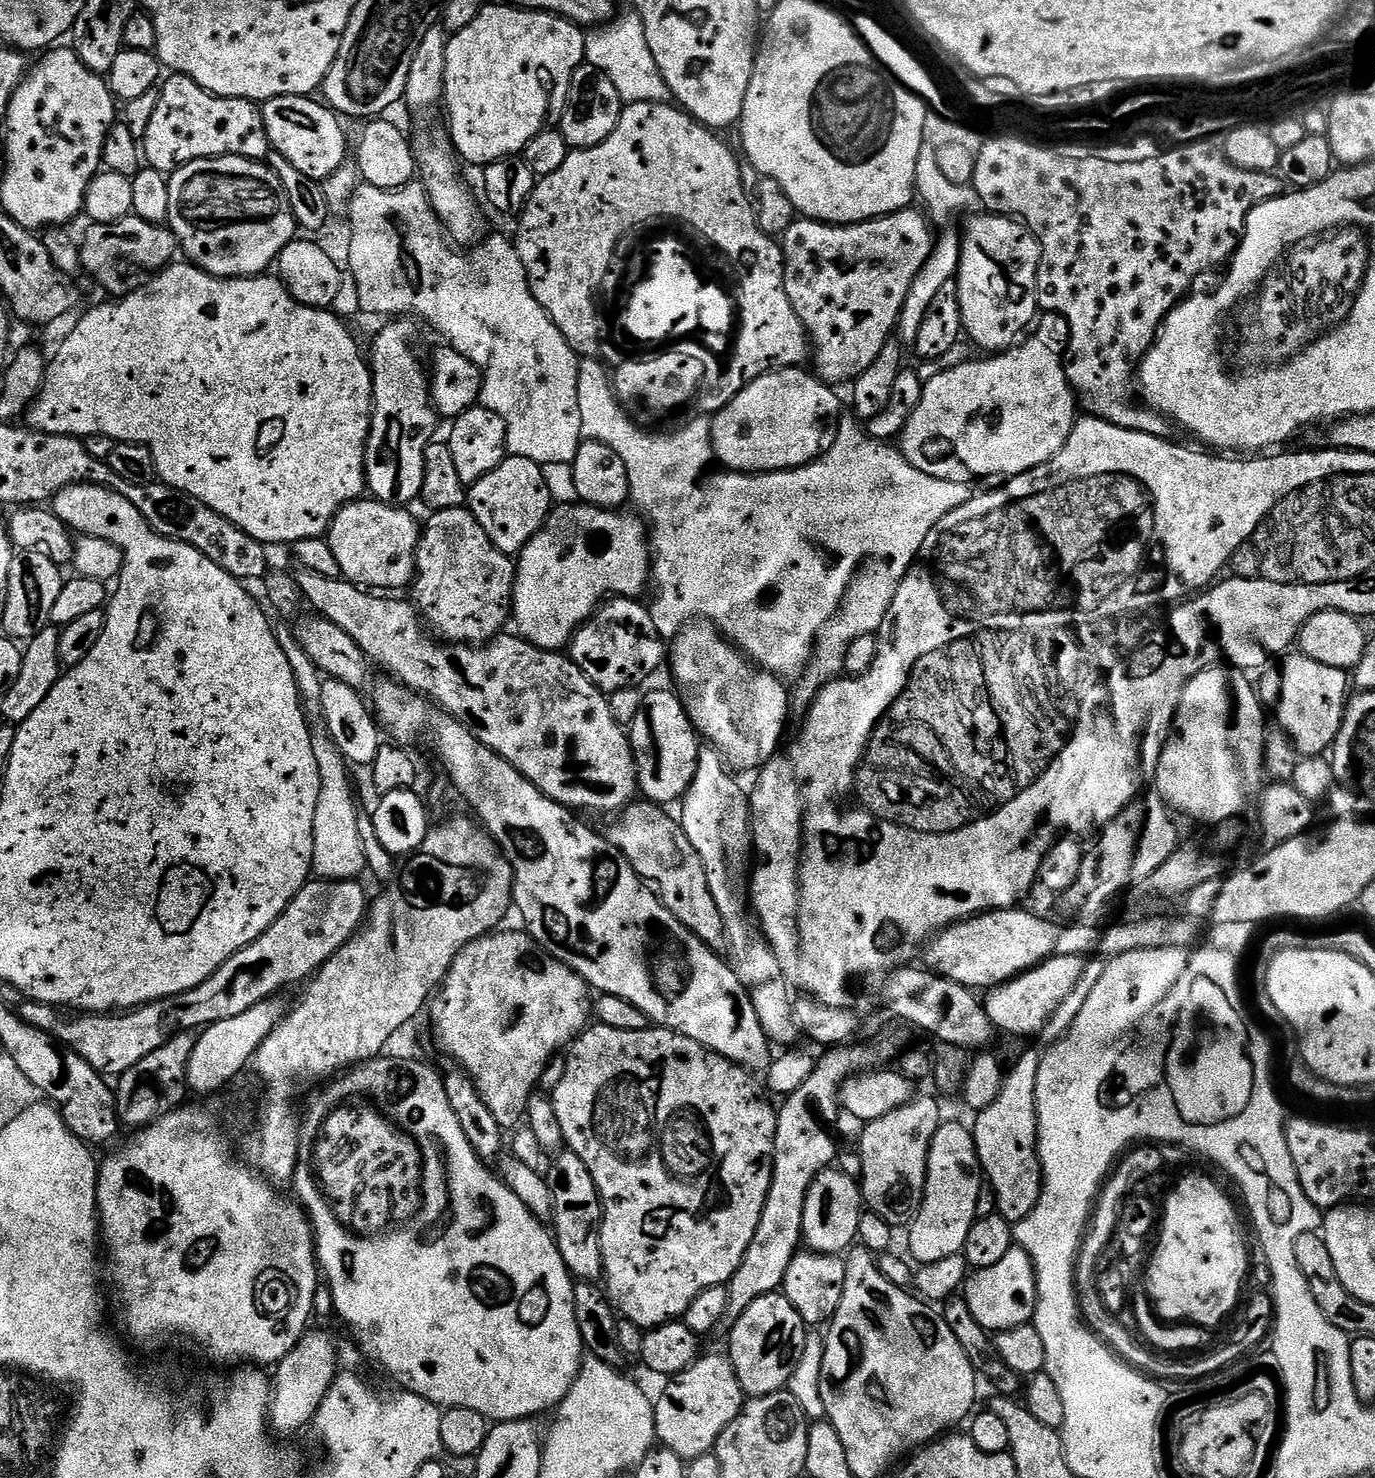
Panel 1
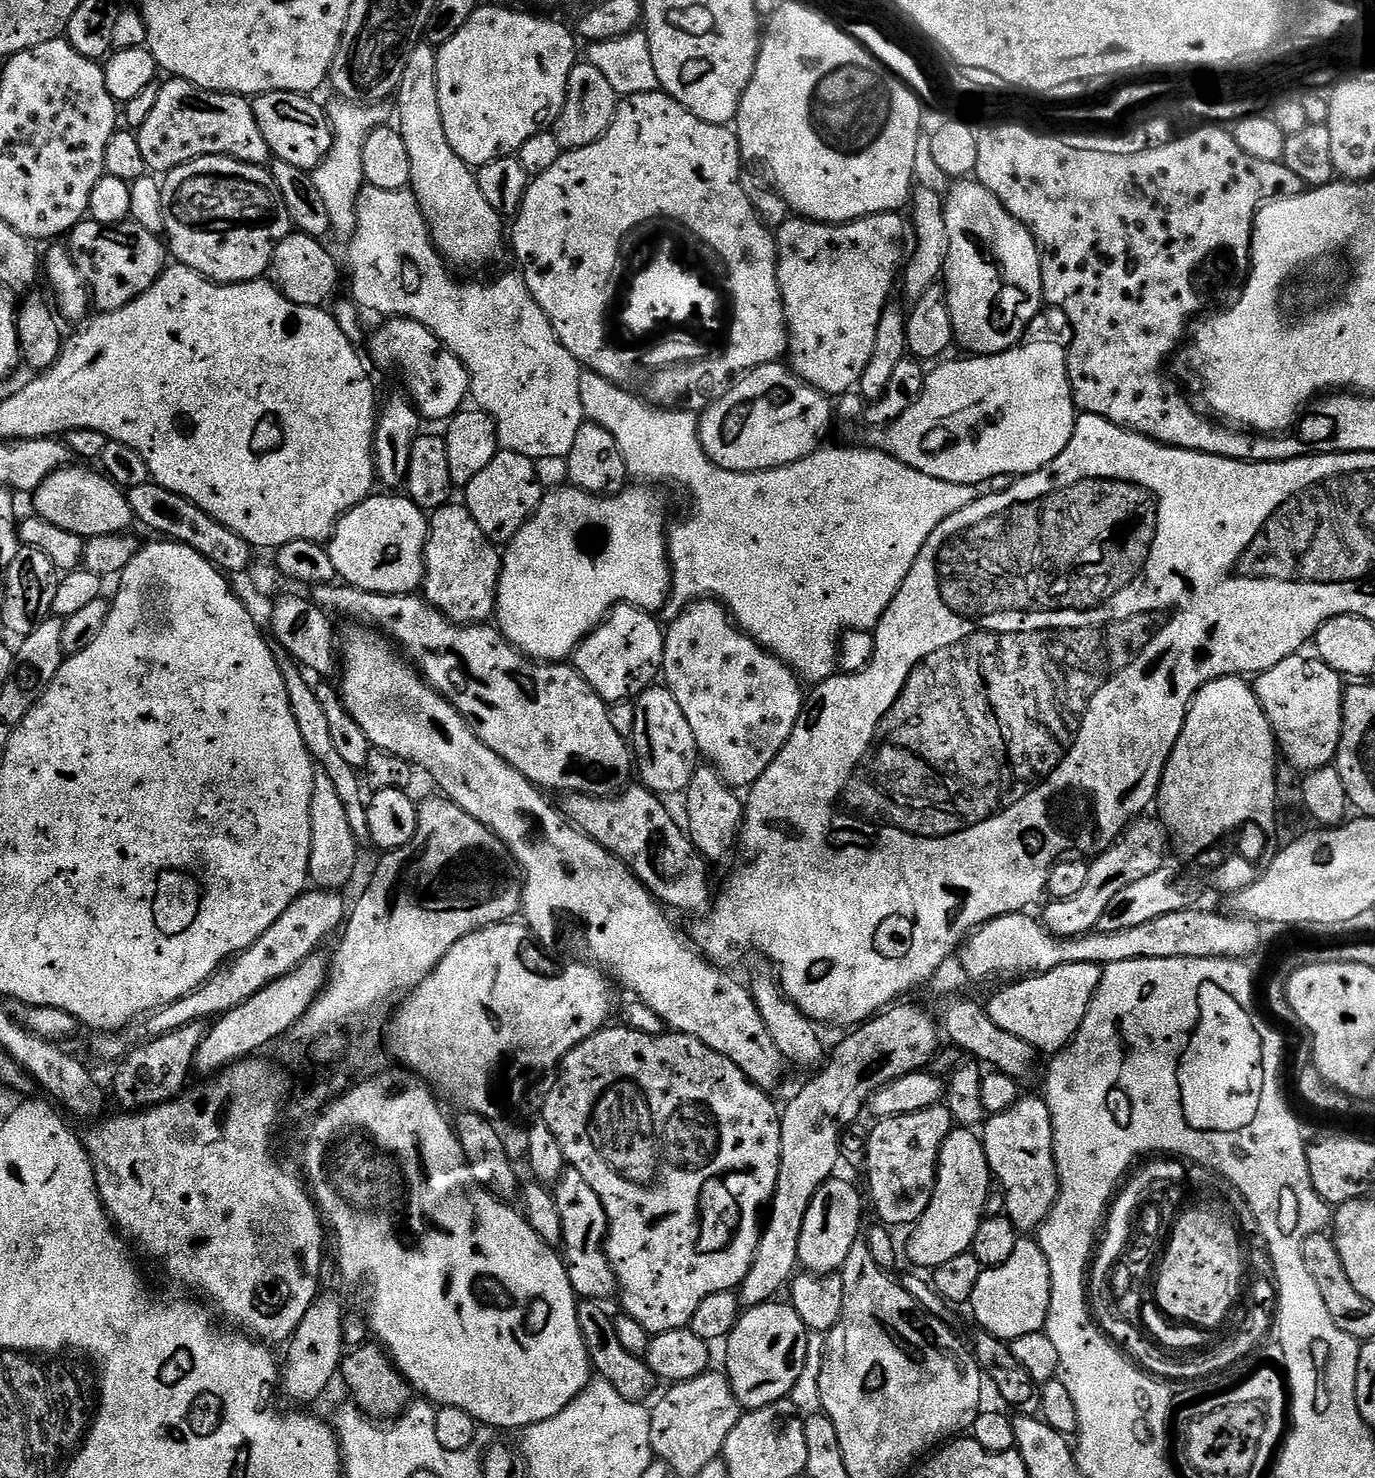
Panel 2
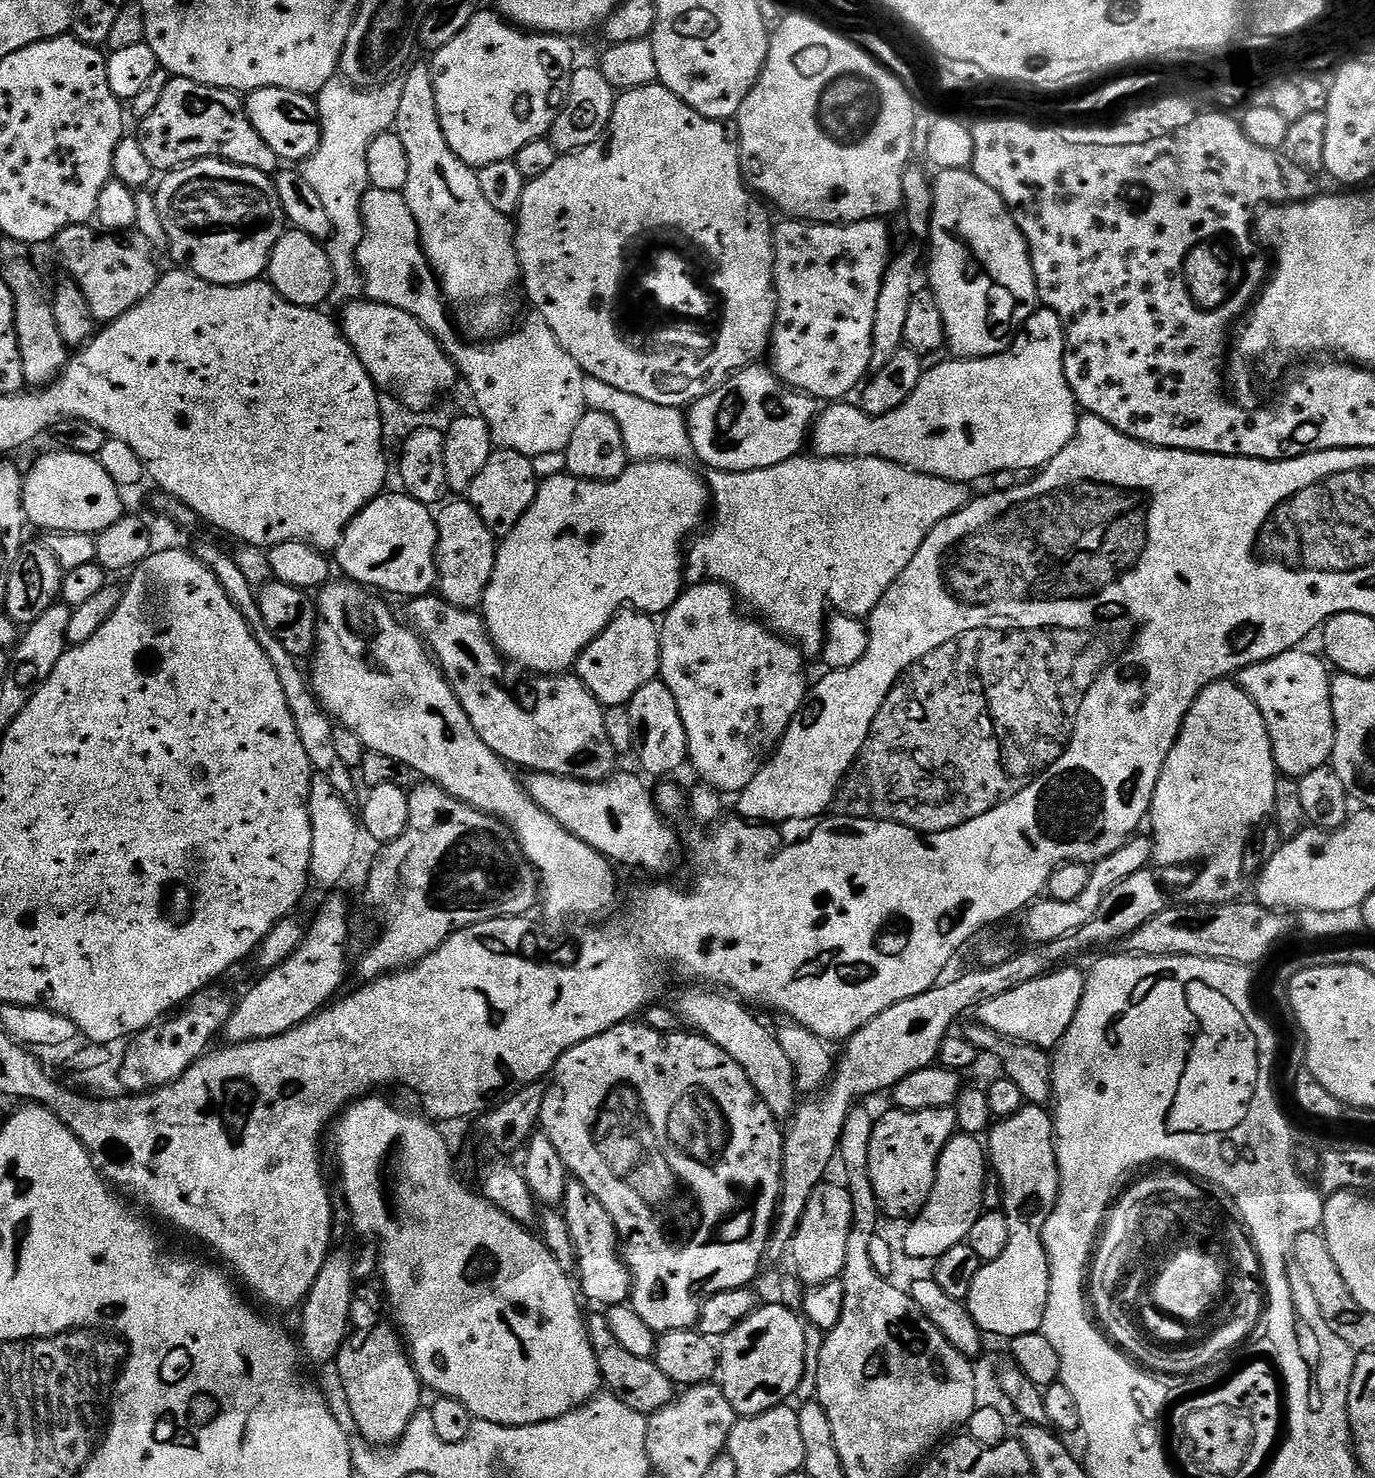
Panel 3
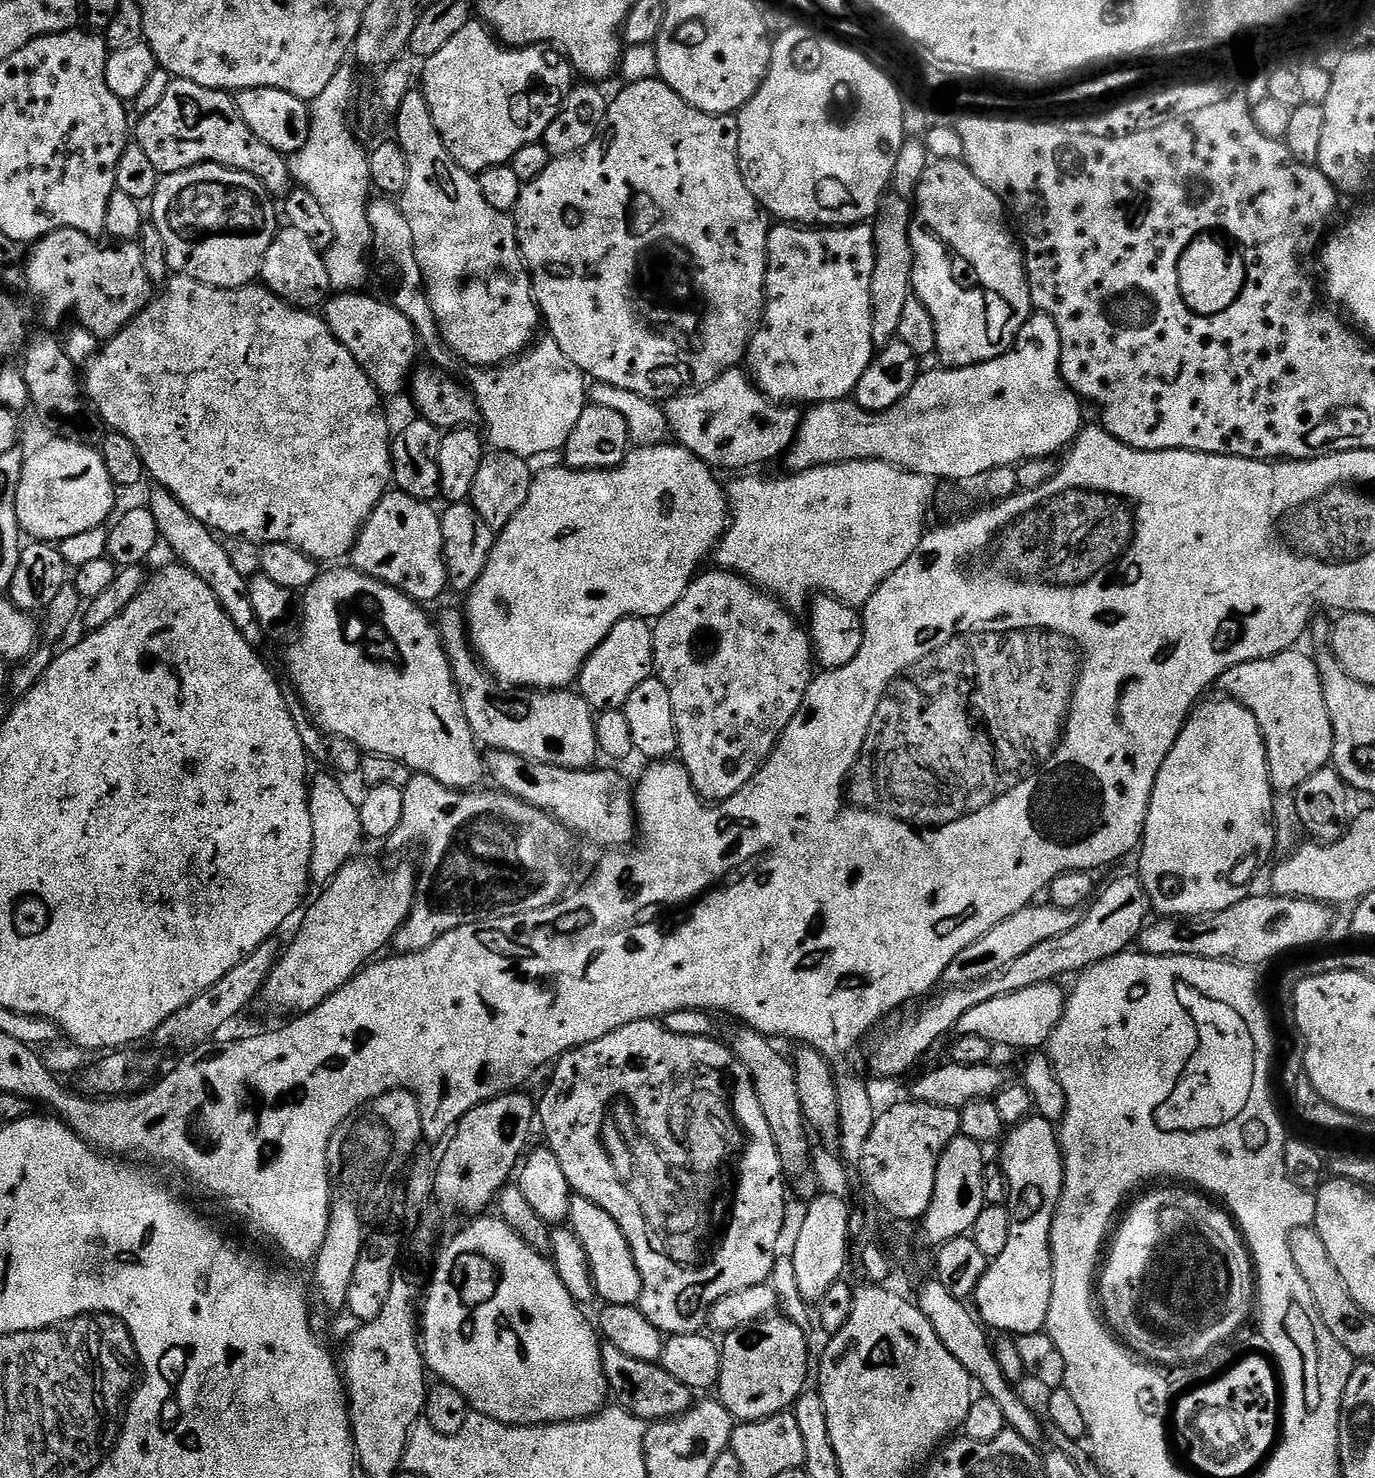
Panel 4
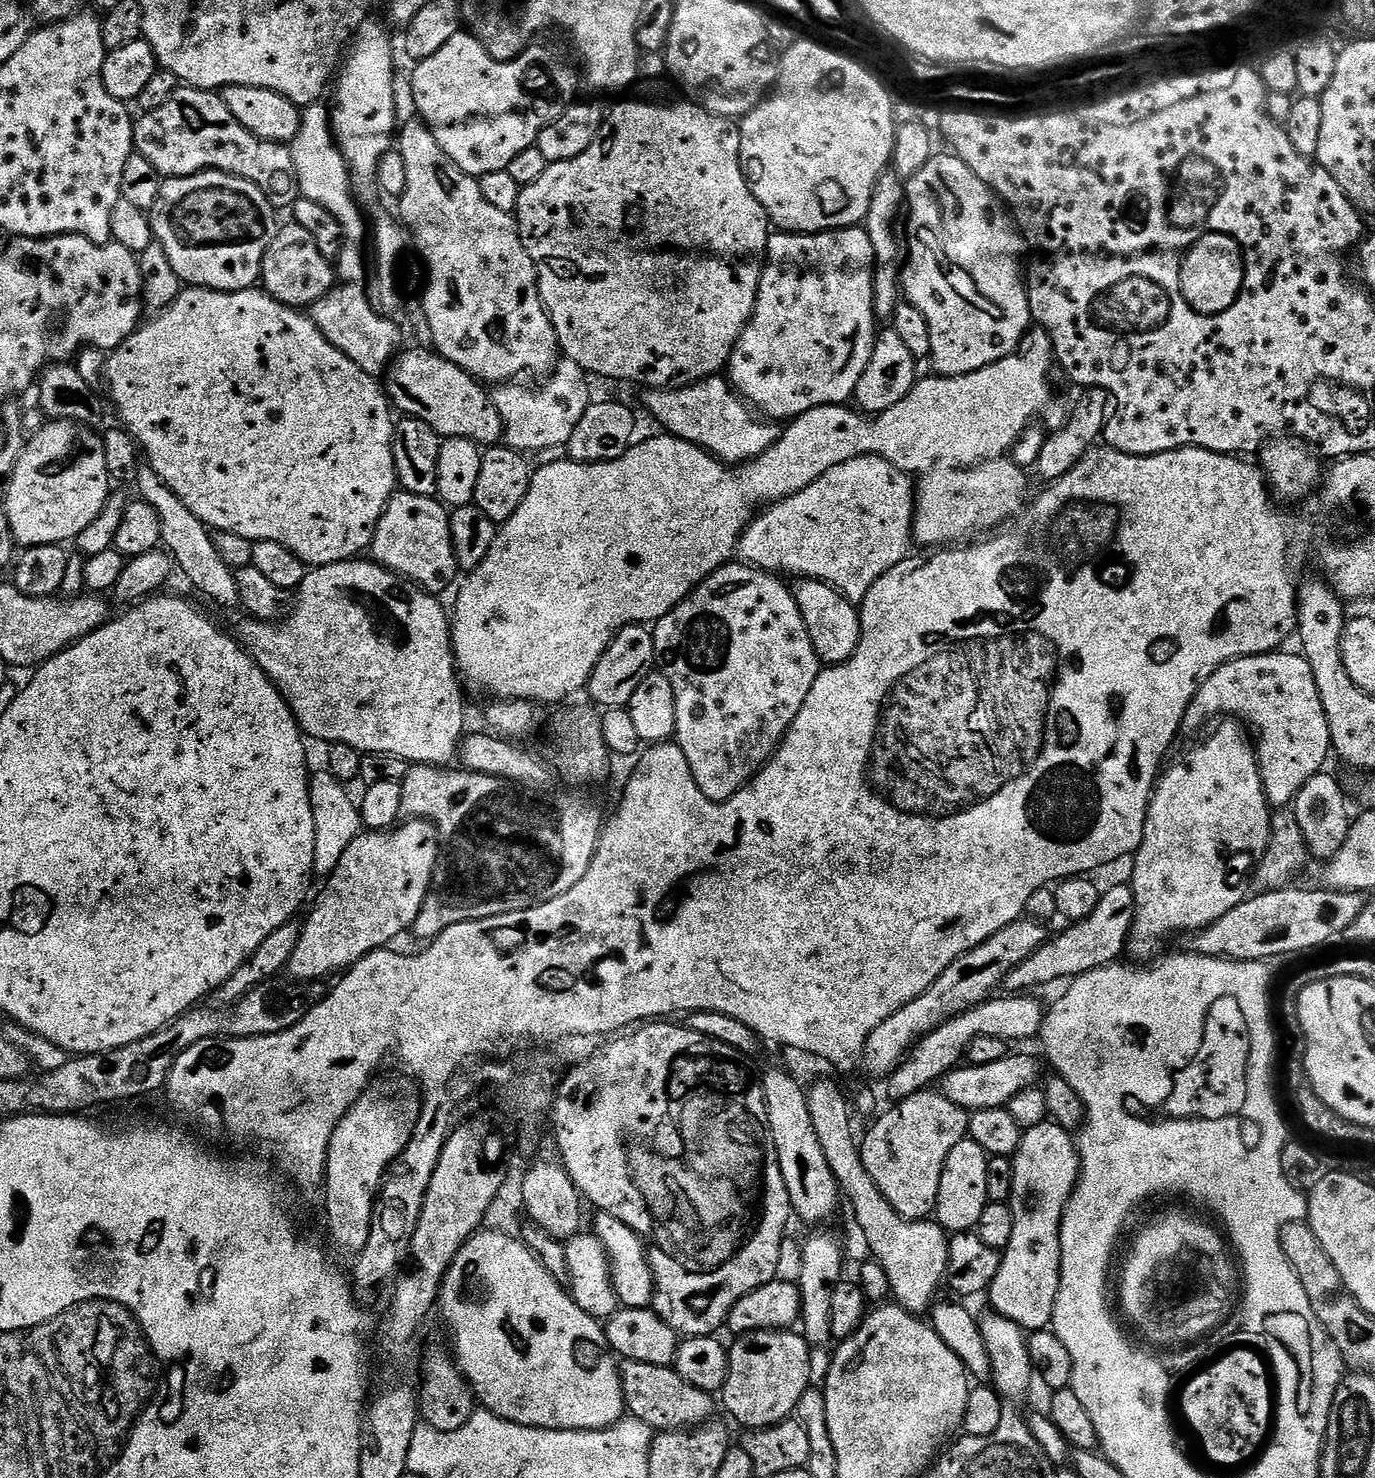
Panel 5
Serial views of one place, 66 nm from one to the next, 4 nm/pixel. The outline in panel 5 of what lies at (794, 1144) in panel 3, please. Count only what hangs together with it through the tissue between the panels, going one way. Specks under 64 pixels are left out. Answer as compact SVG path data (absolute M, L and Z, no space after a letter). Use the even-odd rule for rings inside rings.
M1127 883L1116 884L1113 888L1105 887L1100 893L1100 901L1094 914L1090 914L1090 918L1085 920L1069 923L1065 932L1060 932L1057 936L1055 933L1038 950L1034 950L1034 954L1030 954L1026 962L1014 966L1014 970L1006 974L1003 991L1008 994L1028 994L1033 991L1031 988L1044 988L1055 980L1071 982L1090 970L1117 963L1128 947L1128 936L1132 933L1135 913L1134 894Z

